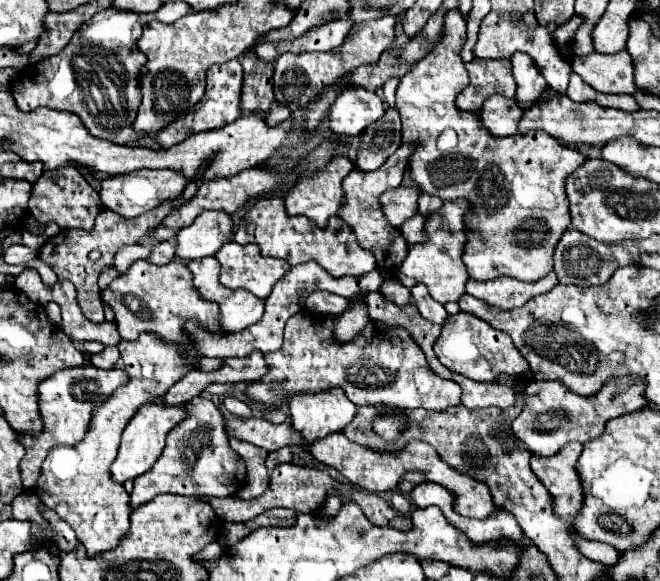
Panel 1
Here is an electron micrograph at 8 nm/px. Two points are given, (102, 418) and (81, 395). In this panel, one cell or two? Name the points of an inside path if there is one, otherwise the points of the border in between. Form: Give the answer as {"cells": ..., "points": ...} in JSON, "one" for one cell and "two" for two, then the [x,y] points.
{"cells":"two","points":[[74,446],[80,443],[80,440],[87,434],[95,407],[107,402],[113,391],[125,384]]}

